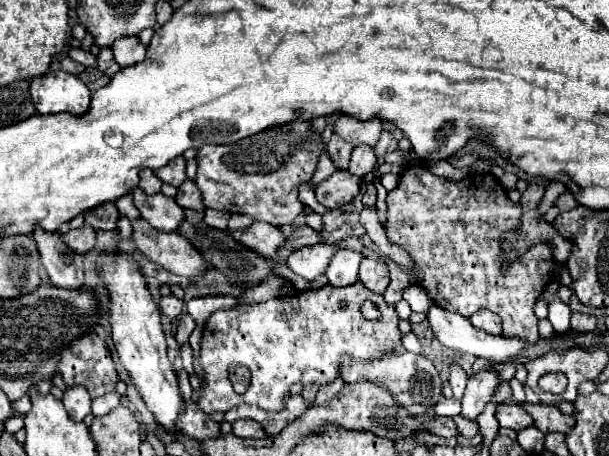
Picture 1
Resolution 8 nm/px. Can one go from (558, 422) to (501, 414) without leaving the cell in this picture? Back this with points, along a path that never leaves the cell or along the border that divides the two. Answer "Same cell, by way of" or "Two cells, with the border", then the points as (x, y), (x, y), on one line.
Two cells, with the border (522, 405), (522, 407), (524, 407), (524, 409), (527, 409), (528, 413), (534, 418), (535, 426)

